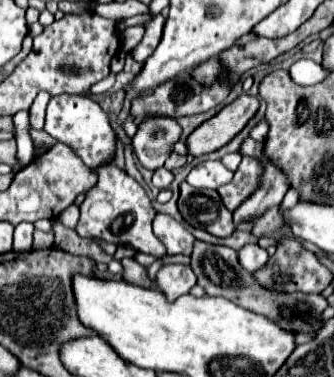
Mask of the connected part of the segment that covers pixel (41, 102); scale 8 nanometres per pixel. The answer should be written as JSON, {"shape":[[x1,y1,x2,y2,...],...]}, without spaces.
{"shape":[[41,92,37,98,35,98,35,102,33,102,33,106,31,106,31,110,29,110,29,114,31,114,31,128,33,130,41,130,43,128,43,122,45,122,45,108,47,108,47,102,49,102,49,94,47,92]]}

